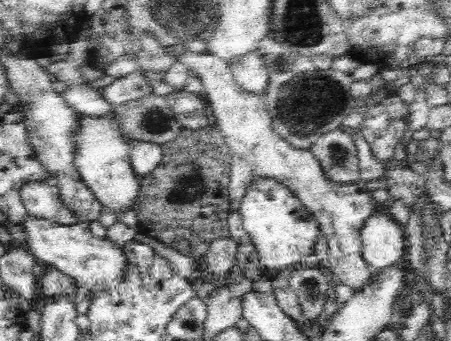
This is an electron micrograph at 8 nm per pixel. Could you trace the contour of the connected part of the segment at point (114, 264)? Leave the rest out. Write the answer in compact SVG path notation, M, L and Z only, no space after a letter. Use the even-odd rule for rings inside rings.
M26 216L20 225L26 233L26 248L44 267L55 268L68 275L78 287L110 288L122 281L125 271L123 249L118 249L112 241L99 239L81 225L59 225L48 219Z

